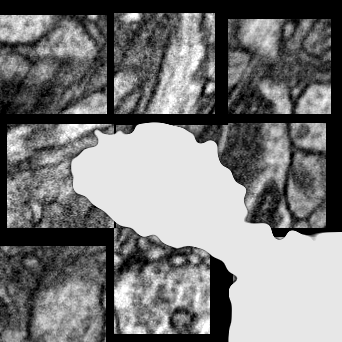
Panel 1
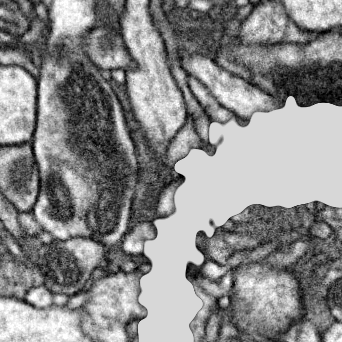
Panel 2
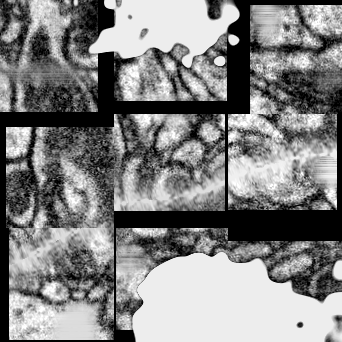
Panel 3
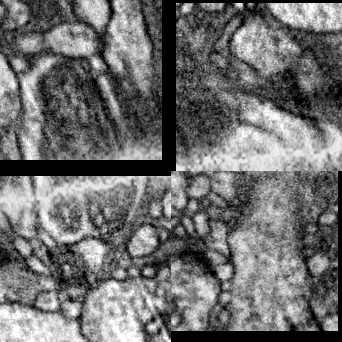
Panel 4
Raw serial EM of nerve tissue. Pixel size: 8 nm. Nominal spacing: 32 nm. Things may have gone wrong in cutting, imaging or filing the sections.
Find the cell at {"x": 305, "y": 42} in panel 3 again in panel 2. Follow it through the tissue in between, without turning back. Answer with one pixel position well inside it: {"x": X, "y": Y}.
{"x": 269, "y": 24}

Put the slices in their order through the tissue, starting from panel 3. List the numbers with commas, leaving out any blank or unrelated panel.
3, 2, 1, 4

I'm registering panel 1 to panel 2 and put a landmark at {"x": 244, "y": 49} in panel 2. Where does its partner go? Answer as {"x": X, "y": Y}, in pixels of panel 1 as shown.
{"x": 90, "y": 63}

